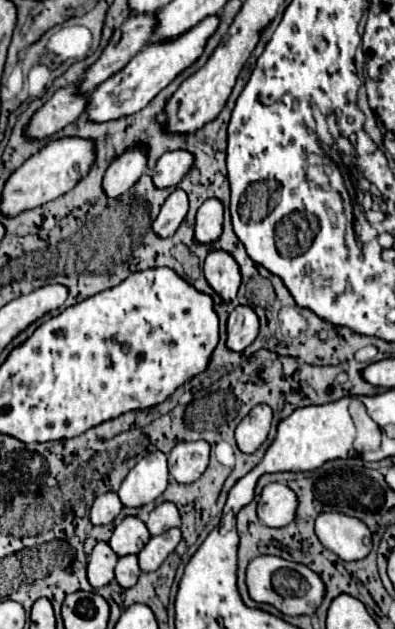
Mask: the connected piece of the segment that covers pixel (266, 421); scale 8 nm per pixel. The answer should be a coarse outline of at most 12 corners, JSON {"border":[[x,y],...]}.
{"border":[[256,405],[236,427],[242,453],[254,453],[268,437],[272,409]]}

